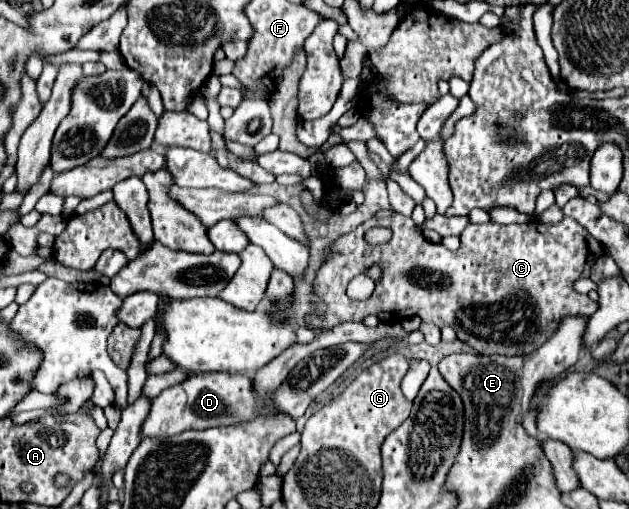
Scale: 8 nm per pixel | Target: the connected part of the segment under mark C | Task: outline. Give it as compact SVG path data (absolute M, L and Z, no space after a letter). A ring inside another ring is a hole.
M392 213L380 221L368 219L332 243L332 253L316 277L316 295L326 303L326 315L310 315L306 323L330 329L344 321L362 321L372 313L378 315L380 321L404 321L418 315L422 321L434 323L436 327L452 327L458 339L480 355L530 355L552 337L564 317L590 317L598 309L598 303L574 289L576 279L590 277L590 245L586 235L588 231L570 217L564 217L554 225L542 221L528 221L524 225L480 223L468 225L462 231L462 245L458 253L454 253L440 243L426 241L416 223L400 213ZM390 219L394 219L394 237L384 245L366 243L366 231L372 227L392 227ZM374 261L378 261L382 267L382 281L376 285L372 297L368 301L350 299L346 295L346 285L354 275L362 273Z

